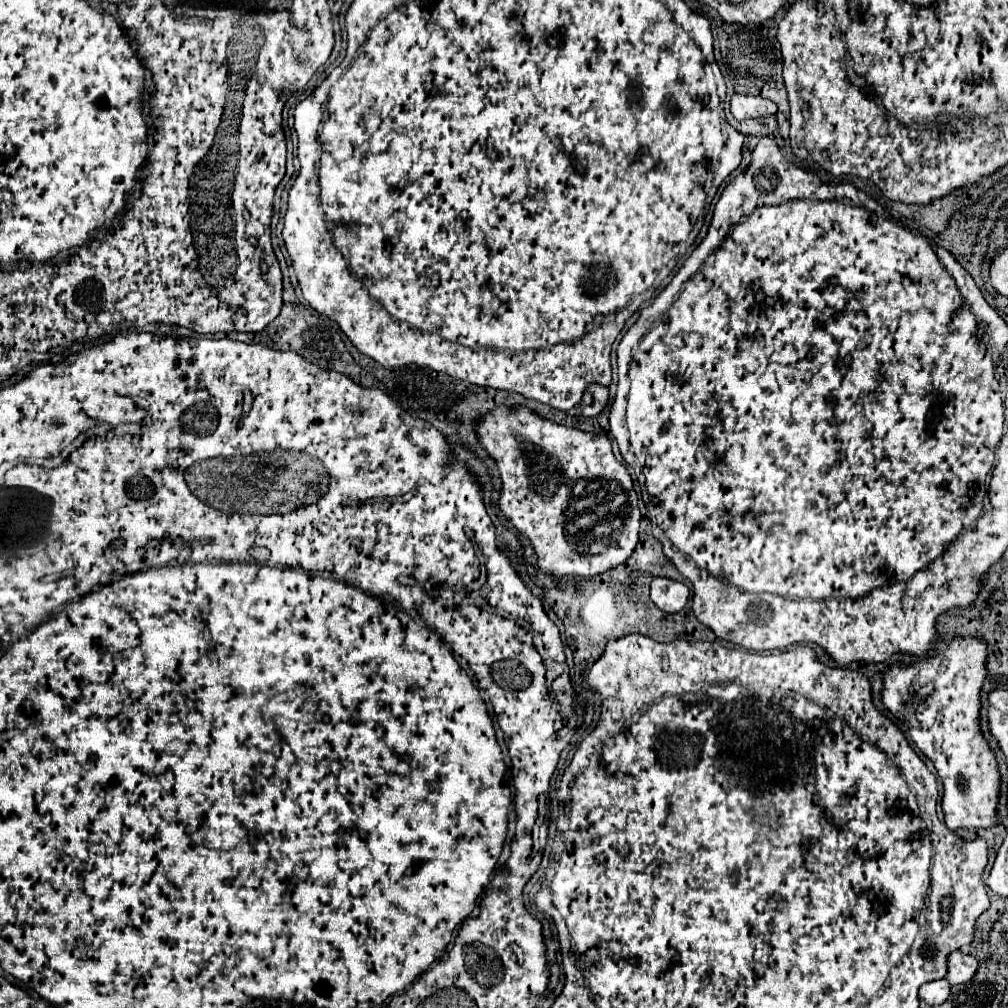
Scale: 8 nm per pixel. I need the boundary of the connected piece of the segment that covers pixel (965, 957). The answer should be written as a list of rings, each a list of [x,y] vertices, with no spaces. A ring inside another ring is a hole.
[[[954,951],[950,953],[948,957],[948,983],[950,985],[960,985],[960,983],[968,983],[976,969],[978,969],[978,959],[970,953],[964,953],[964,951]]]

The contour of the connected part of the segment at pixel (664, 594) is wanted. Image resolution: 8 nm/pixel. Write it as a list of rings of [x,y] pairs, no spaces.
[[[656,577],[650,587],[650,597],[660,607],[664,613],[678,613],[684,609],[688,601],[688,587],[684,583],[666,579],[666,577]]]

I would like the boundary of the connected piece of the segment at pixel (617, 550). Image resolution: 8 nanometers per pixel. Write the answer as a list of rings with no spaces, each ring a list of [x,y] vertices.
[[[498,407],[494,409],[490,415],[486,415],[484,419],[478,421],[478,439],[482,441],[482,445],[486,447],[486,451],[490,451],[490,455],[494,457],[498,469],[500,469],[500,477],[502,477],[502,493],[500,493],[500,511],[514,523],[514,527],[526,535],[532,545],[534,545],[534,551],[538,555],[538,567],[542,571],[548,571],[548,573],[554,573],[554,575],[582,575],[582,577],[592,577],[592,575],[598,575],[602,571],[608,571],[620,563],[624,563],[636,543],[638,543],[638,497],[636,497],[636,491],[634,491],[634,485],[632,485],[632,477],[628,473],[628,469],[616,461],[614,453],[612,453],[612,443],[606,435],[596,435],[596,433],[584,433],[580,429],[572,429],[572,427],[564,427],[564,425],[558,425],[554,421],[546,421],[542,417],[538,417],[536,413],[532,413],[530,409],[516,409],[516,413],[512,413],[510,409],[504,409],[504,407]]]

